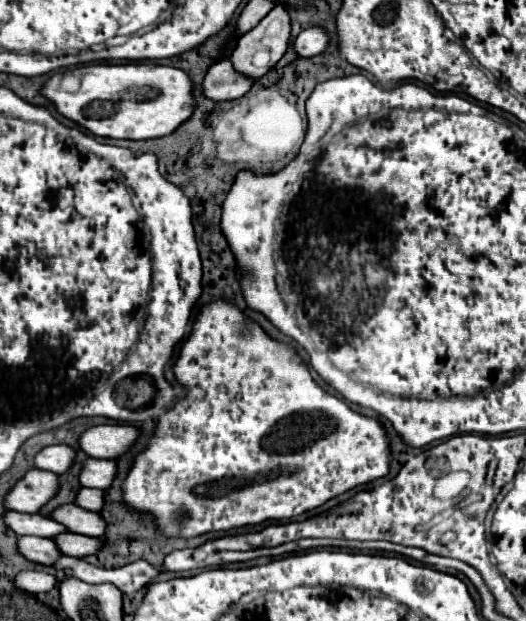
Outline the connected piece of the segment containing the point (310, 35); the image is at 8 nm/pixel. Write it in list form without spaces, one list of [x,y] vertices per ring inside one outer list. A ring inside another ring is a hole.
[[[311,27],[311,29],[305,29],[301,31],[295,41],[293,41],[293,51],[297,53],[297,57],[313,57],[317,53],[321,53],[325,47],[327,47],[327,33],[321,29],[321,27]]]

